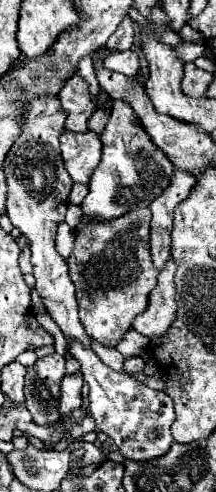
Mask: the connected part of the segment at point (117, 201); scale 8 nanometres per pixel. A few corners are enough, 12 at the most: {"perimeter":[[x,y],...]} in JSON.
{"perimeter":[[126,101],[102,133],[80,209],[110,221],[148,207],[172,163]]}

